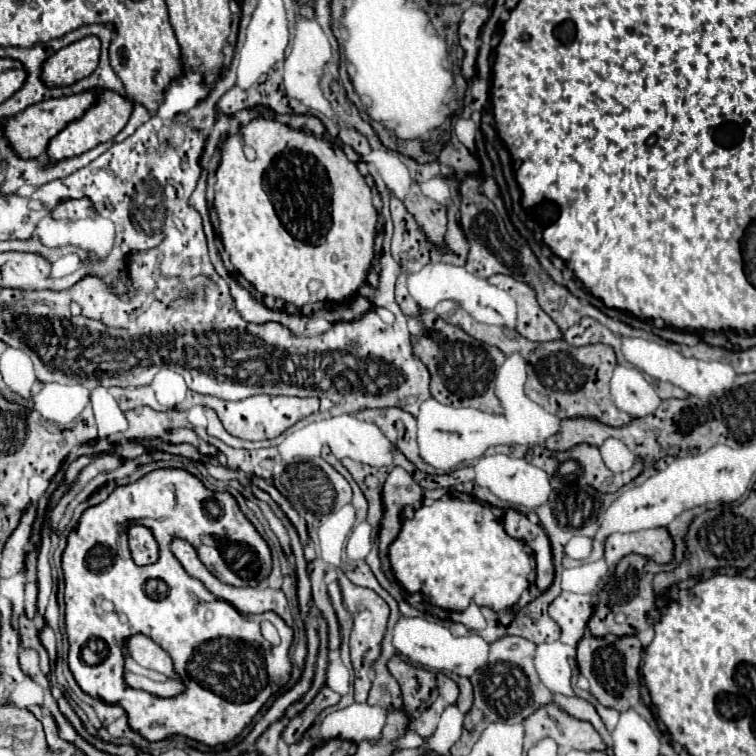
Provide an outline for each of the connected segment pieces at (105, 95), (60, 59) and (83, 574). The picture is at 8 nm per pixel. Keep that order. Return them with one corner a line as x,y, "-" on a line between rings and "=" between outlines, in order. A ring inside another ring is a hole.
114,91
98,93
98,105
94,105
94,109
86,109
86,113
82,117
78,117
78,121
70,121
70,125
66,125
66,129
62,129
62,133
58,133
50,139
50,145
46,149
48,163
54,165
62,159
82,155
100,143
112,141
128,123
130,113
132,113
132,103
126,101
124,97
120,97
118,93
114,93
=
90,35
84,37
84,41
70,43
50,55
42,63
42,73
40,79
46,87
68,87
74,85
76,81
88,77
100,57
100,39
=
158,469
150,475
138,479
136,483
116,487
114,493
100,505
88,507
78,527
68,535
68,547
62,555
62,571
66,581
64,601
66,601
66,635
70,643
68,665
70,671
84,693
94,699
102,699
106,703
122,705
128,719
130,729
140,733
148,741
162,741
170,735
184,735
198,743
216,747
230,743
236,739
254,719
254,715
262,709
262,705
272,697
276,687
286,685
290,681
292,663
288,649
292,645
292,629
278,617
276,613
262,613
262,615
244,615
236,611
232,605
228,607
212,607
220,599
212,599
206,587
200,581
190,579
190,575
182,569
176,557
170,553
170,541
174,537
186,539
194,545
198,541
196,551
206,567
210,567
212,575
218,577
226,585
236,587
250,587
252,577
256,583
268,577
272,567
270,549
266,541
258,535
254,525
244,517
236,499
230,493
212,493
208,491
200,479
190,475
184,469
-
142,519
142,525
152,531
160,547
160,559
154,565
138,567
132,561
130,547
128,547
128,527
-
102,601
112,601
114,607
120,607
120,613
128,617
128,625
120,623
120,619
112,617
102,609
-
268,619
282,639
278,647
272,647
260,635
260,621
-
148,631
148,637
156,643
164,643
164,651
174,659
174,669
182,677
186,691
178,697
160,698
146,691
130,689
124,683
124,641
136,633

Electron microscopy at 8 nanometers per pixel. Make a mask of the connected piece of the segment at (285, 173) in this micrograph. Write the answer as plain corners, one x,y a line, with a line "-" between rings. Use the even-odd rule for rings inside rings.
262,117
240,127
238,135
226,137
220,153
222,157
216,169
216,185
214,185
214,207
220,219
220,235
222,235
224,249
230,255
230,261
236,267
236,271
244,279
248,279
262,295
282,299
284,303
292,303
298,311
308,303
324,303
324,305
348,303
368,279
368,271
374,259
374,239
376,239
376,221
378,221
378,211
372,203
372,191
366,185
364,177
360,175
358,167
346,157
346,153
338,145
326,143
324,139
316,139
308,131
294,131
288,125
282,125
274,119
262,119
-
246,149
252,149
254,157
250,157

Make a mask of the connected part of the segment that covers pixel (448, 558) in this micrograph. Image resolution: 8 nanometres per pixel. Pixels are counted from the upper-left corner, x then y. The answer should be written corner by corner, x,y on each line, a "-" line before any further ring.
452,497
438,499
434,505
424,505
416,511
414,519
404,519
398,539
390,545
390,563
396,579
408,593
418,591
428,603
448,611
464,611
470,603
494,611
508,609
516,605
520,595
530,587
528,573
532,571
526,545
510,537
502,521
498,521
490,509
482,507
478,501
460,501

